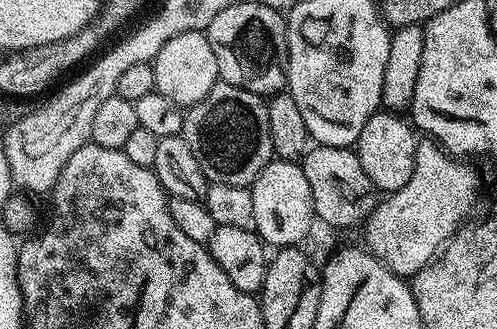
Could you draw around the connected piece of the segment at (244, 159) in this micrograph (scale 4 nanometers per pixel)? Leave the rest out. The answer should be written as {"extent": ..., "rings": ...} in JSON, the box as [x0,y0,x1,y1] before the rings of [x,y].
{"extent":[182,82,274,188],"rings":[[[217,82],[206,98],[184,112],[182,135],[198,166],[202,166],[202,174],[213,184],[247,188],[274,158],[265,97],[223,82]]]}

